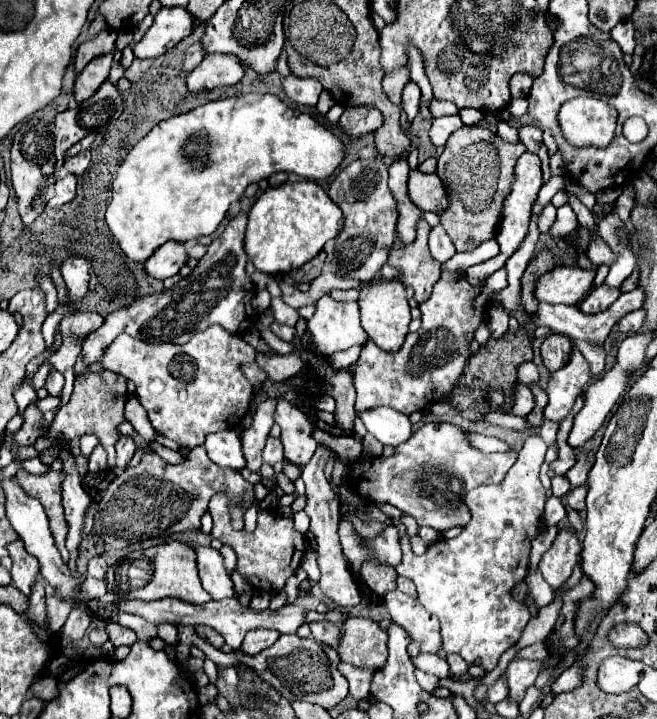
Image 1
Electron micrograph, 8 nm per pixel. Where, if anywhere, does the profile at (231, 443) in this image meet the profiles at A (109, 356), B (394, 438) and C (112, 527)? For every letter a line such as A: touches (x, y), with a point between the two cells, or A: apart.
A: touches (216, 432)
B: apart
C: touches (217, 463)

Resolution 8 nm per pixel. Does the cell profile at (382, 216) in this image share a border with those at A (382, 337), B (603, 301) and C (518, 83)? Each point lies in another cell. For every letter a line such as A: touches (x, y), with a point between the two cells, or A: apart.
A: touches (370, 280)
B: apart
C: apart

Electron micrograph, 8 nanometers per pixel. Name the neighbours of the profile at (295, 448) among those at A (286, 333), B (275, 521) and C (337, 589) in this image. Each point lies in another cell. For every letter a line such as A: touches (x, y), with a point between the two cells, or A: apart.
A: apart
B: apart
C: touches (311, 457)

